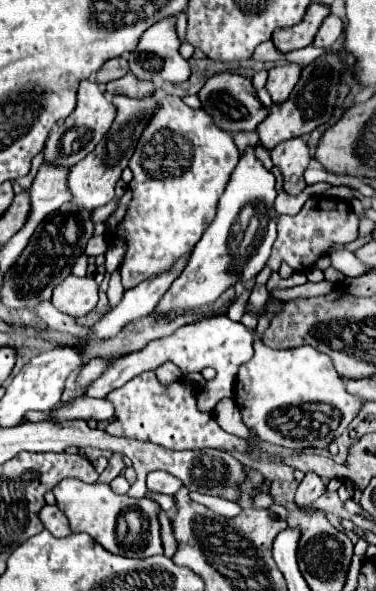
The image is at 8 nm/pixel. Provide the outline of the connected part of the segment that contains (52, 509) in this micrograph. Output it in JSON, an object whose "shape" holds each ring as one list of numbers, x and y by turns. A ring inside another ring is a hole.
{"shape":[[45,506,41,510,41,520,43,520,43,526,57,538,65,538,71,534,69,520,57,506]]}

